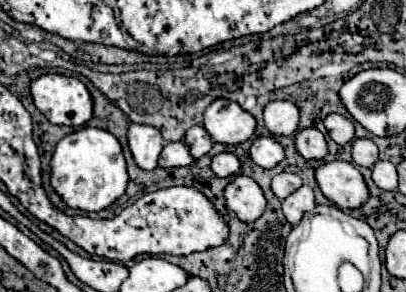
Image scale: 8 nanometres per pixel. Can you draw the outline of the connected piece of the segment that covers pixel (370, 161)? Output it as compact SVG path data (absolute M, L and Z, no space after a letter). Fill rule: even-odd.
M355 139L351 153L357 165L373 167L377 163L377 145L371 139Z

